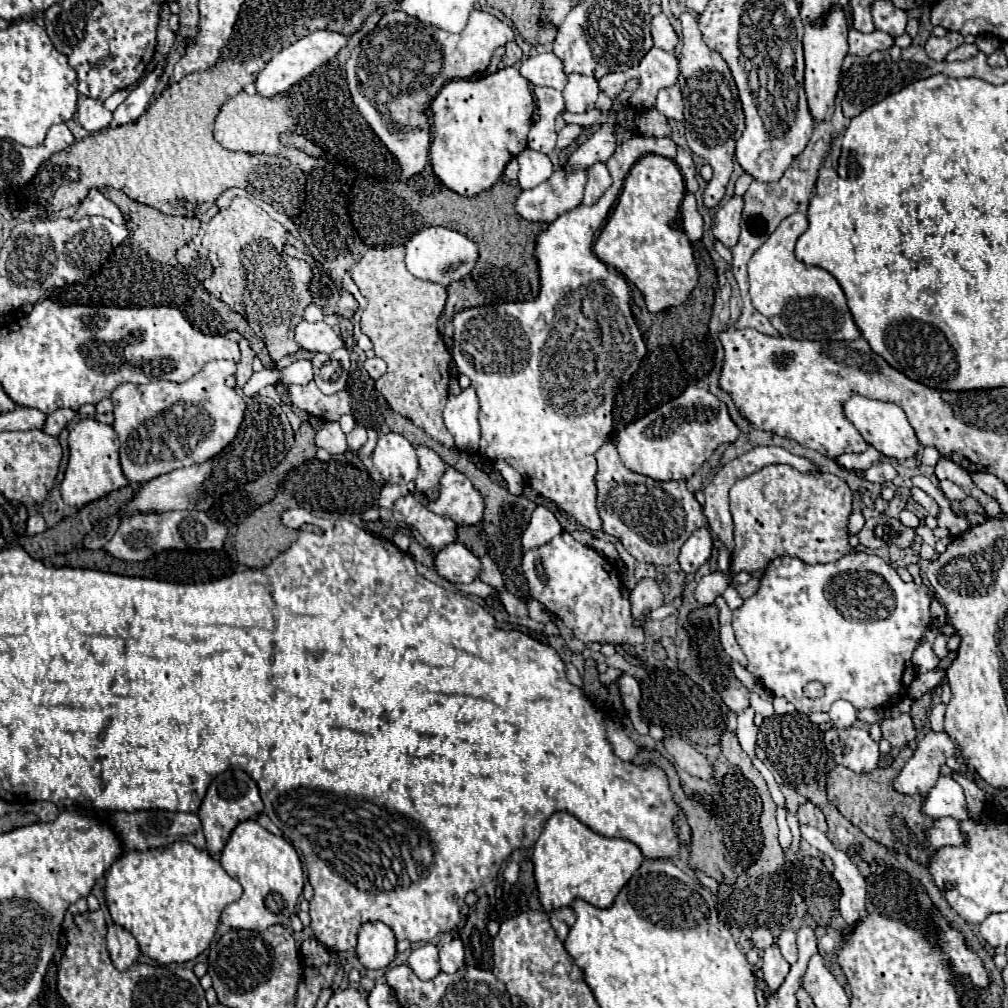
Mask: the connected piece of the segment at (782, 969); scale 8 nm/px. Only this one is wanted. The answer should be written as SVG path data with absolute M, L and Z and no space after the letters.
M771 946L763 952L763 974L765 974L769 994L775 994L777 988L783 984L785 976L789 974L789 964L781 956L777 946Z

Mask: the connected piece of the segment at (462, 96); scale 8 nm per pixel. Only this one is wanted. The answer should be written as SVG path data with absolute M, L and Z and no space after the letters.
M503 68L479 80L449 80L431 102L431 166L435 176L461 196L489 190L503 176L507 162L527 148L533 110L529 82L517 68Z

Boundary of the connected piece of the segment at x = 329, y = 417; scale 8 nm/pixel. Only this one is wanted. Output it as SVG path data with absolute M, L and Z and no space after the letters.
M309 382L307 386L291 386L289 394L291 394L291 402L295 408L311 416L317 416L319 420L325 420L325 422L335 422L343 414L351 412L351 400L345 390L333 396L325 396L315 386L315 382Z

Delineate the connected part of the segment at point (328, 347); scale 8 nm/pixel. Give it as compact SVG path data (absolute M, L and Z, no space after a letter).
M301 322L295 328L297 342L309 352L333 352L343 346L341 336L325 322Z

